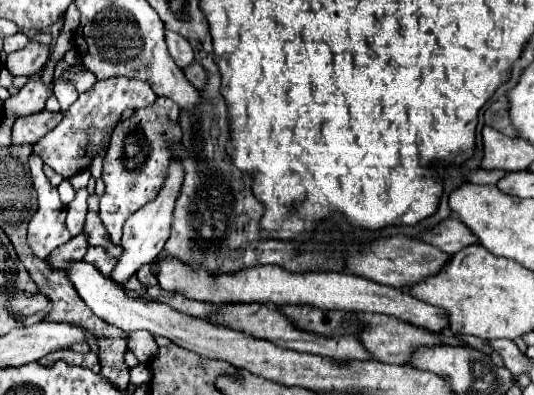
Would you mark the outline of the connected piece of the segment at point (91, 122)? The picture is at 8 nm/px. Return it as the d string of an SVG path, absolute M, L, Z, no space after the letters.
M109 77L97 81L89 91L81 93L67 111L63 111L61 123L33 145L33 153L39 155L43 163L49 165L53 171L69 179L91 165L91 161L99 153L101 143L109 141L111 131L115 129L123 111L148 106L155 99L157 95L151 91L151 87L139 79Z

